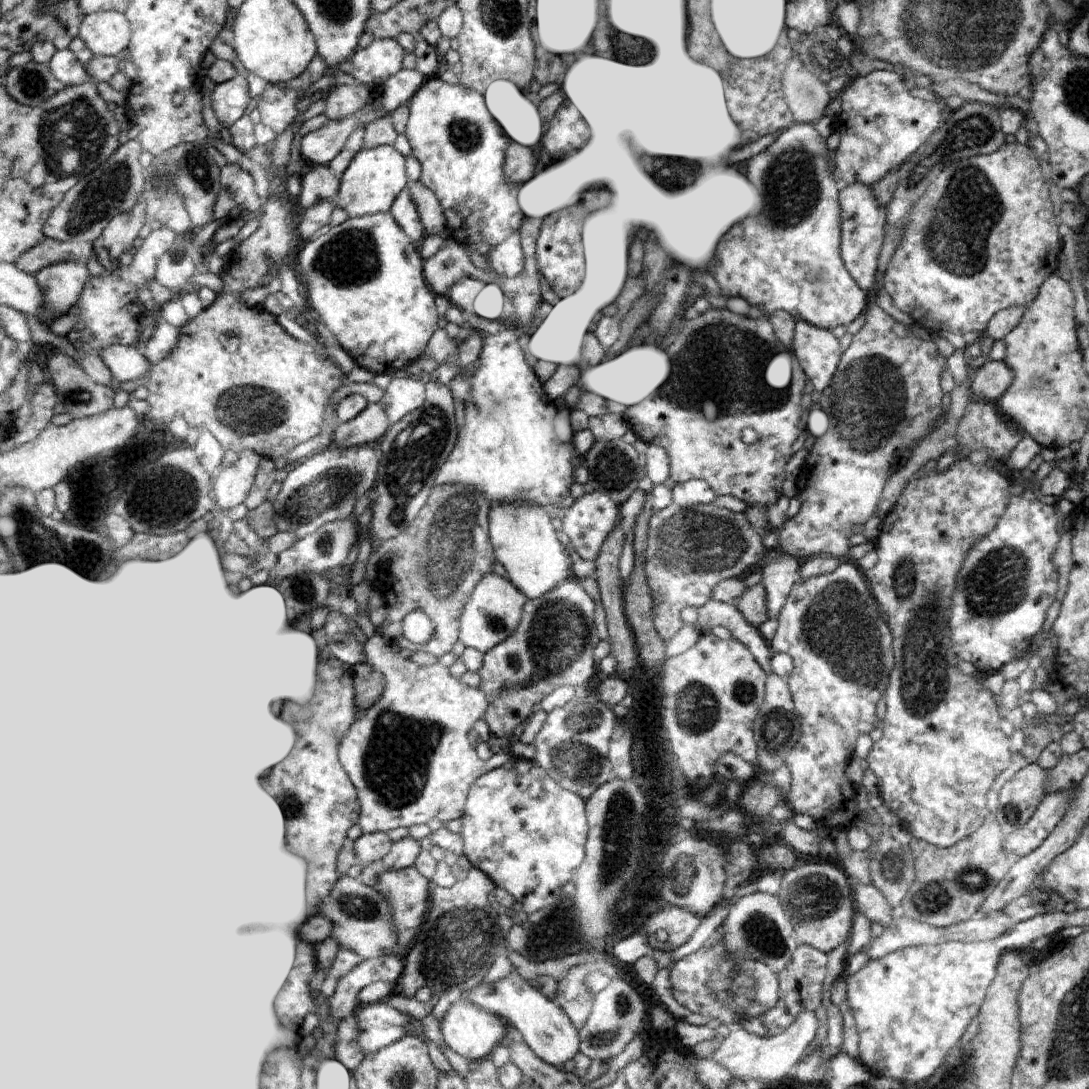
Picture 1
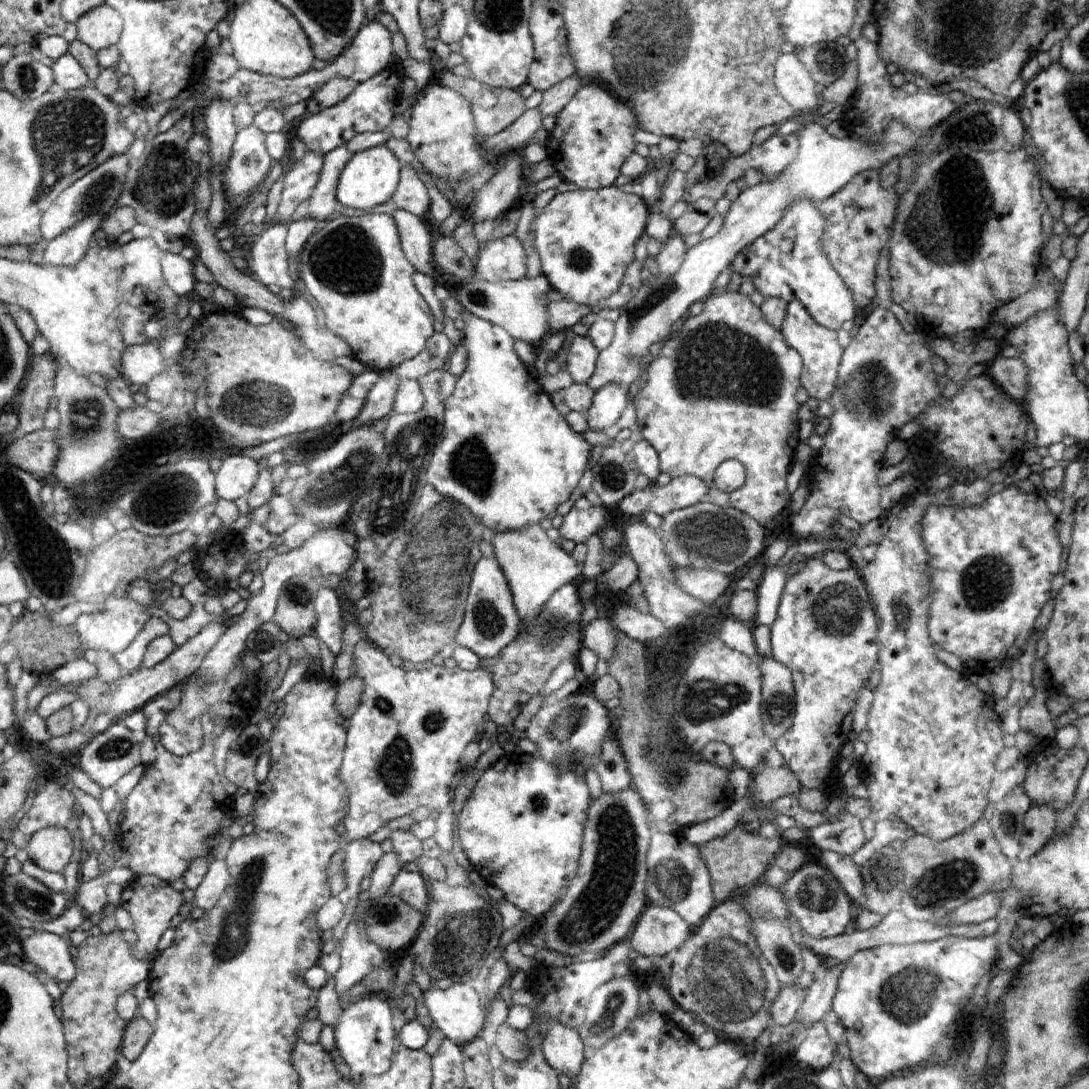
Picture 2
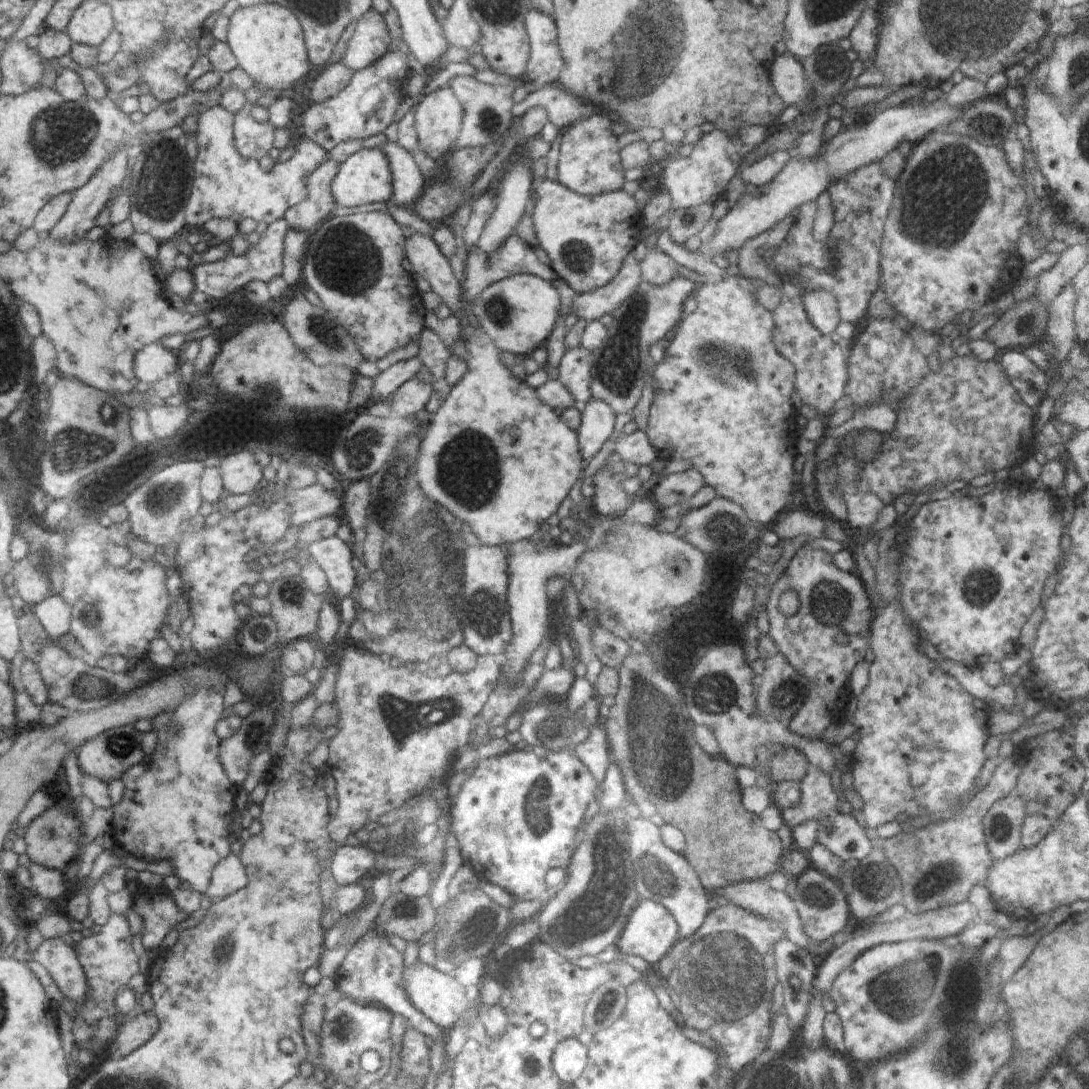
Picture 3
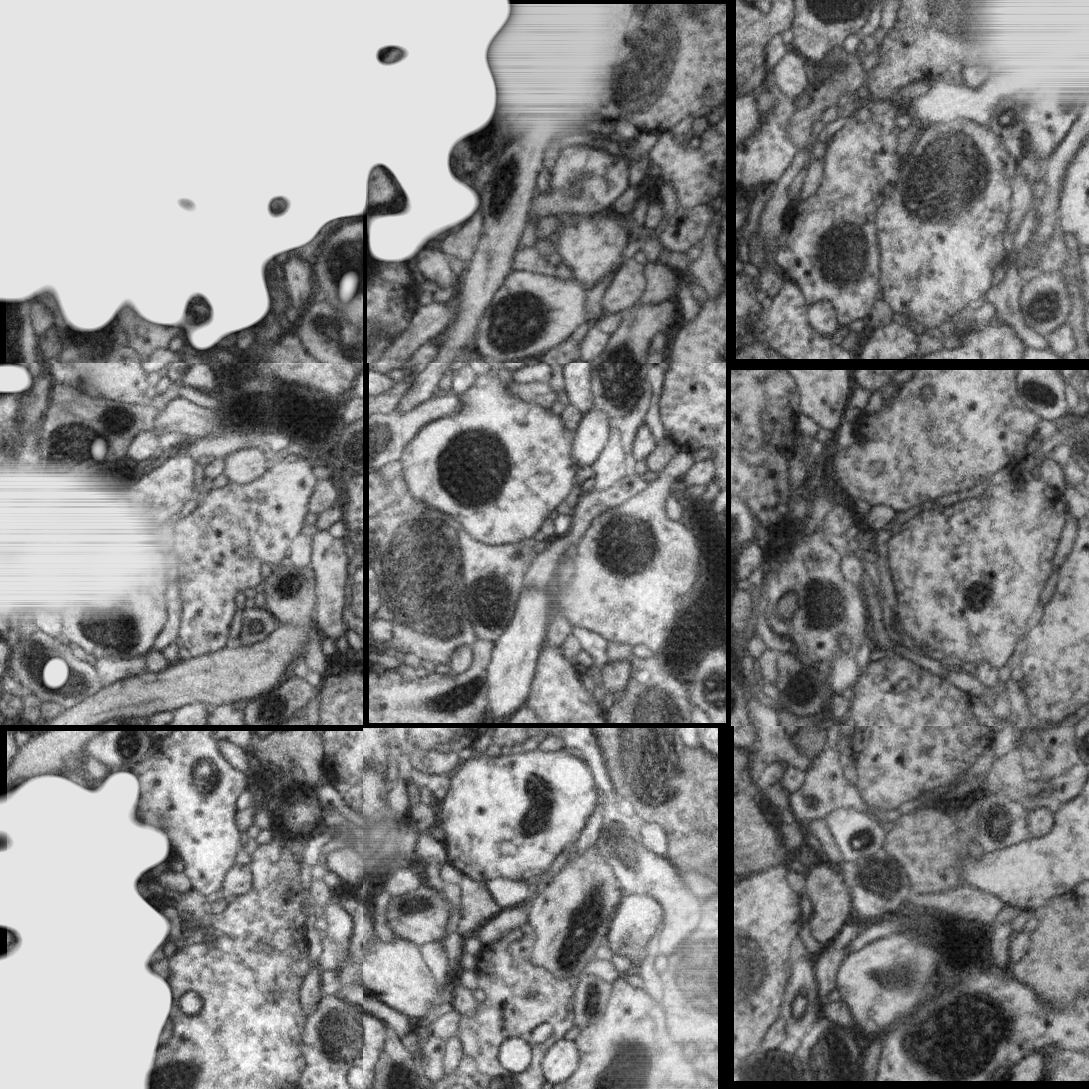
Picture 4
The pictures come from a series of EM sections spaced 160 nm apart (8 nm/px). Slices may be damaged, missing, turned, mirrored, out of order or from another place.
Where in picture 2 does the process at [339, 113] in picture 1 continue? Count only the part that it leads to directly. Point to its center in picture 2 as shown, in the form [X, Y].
[334, 92]

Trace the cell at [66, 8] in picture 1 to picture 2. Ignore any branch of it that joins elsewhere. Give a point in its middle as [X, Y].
[33, 12]

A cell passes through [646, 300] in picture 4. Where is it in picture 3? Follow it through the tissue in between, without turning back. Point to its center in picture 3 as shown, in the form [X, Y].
[657, 268]

